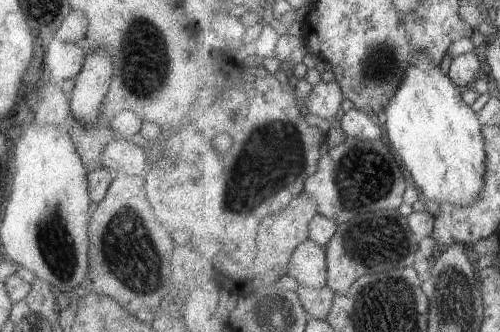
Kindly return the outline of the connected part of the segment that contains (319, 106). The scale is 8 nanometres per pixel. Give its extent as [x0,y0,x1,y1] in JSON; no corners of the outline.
[307,78,346,121]

